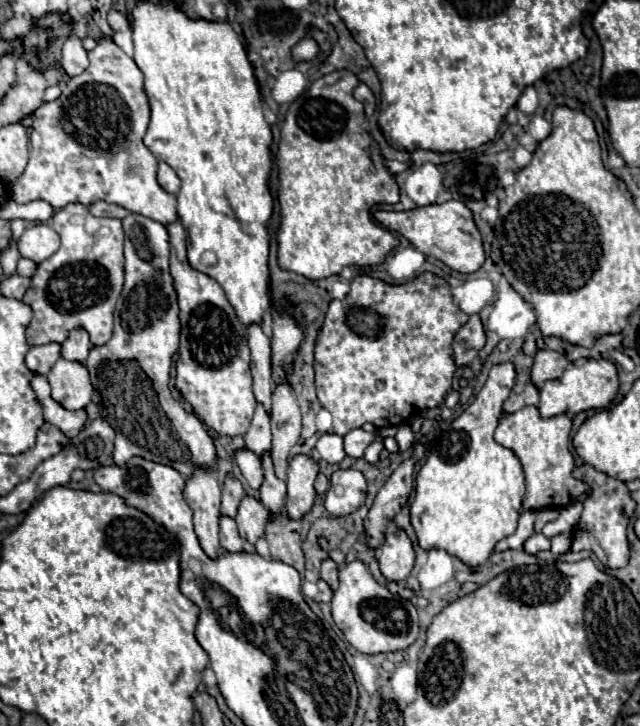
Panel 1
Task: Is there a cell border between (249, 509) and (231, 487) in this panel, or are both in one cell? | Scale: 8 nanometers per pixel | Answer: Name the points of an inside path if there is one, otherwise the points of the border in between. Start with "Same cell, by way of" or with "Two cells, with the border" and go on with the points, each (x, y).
Two cells, with the border (235, 519), (238, 513), (238, 508), (240, 507), (241, 501), (244, 499), (245, 495)

